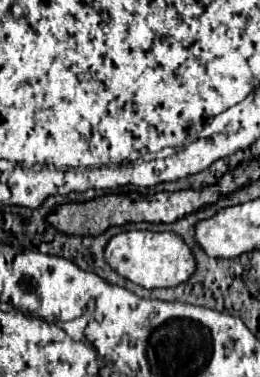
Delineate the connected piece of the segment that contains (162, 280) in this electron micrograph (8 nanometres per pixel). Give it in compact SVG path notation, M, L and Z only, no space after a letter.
M122 231L114 235L106 249L104 249L106 263L122 277L130 279L136 285L142 285L146 289L158 289L158 287L176 287L190 279L190 275L196 269L192 251L186 247L186 243L170 233L154 233L154 231Z

